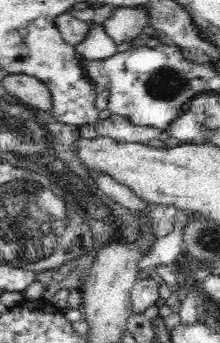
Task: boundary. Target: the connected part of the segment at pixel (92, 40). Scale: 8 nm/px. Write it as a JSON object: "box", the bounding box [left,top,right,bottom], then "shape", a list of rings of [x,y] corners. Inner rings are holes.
{"box":[75,21,117,60],"shape":[[[92,21],[88,36],[75,46],[77,54],[81,58],[92,60],[108,60],[116,54],[117,44],[110,38],[110,35],[104,30],[102,24],[97,24]]]}

